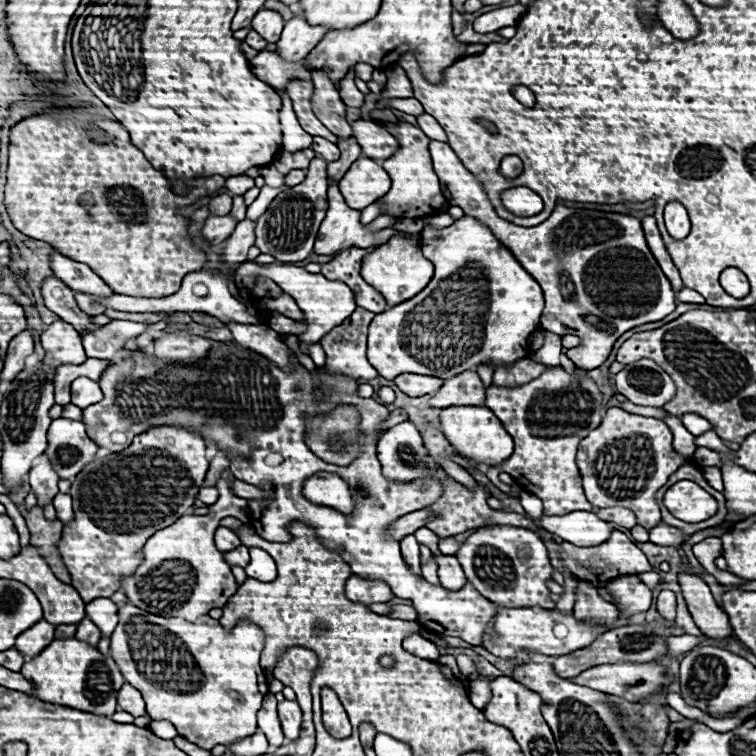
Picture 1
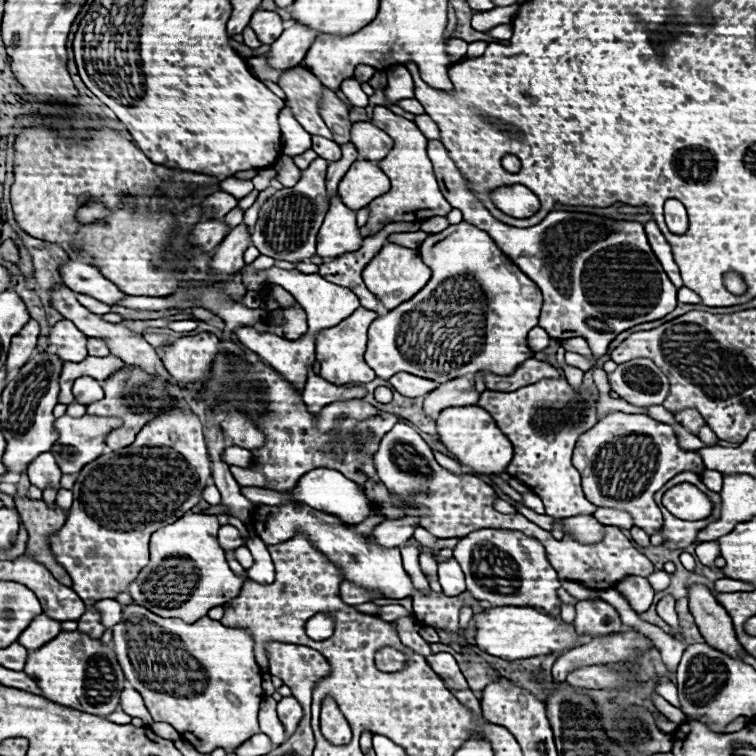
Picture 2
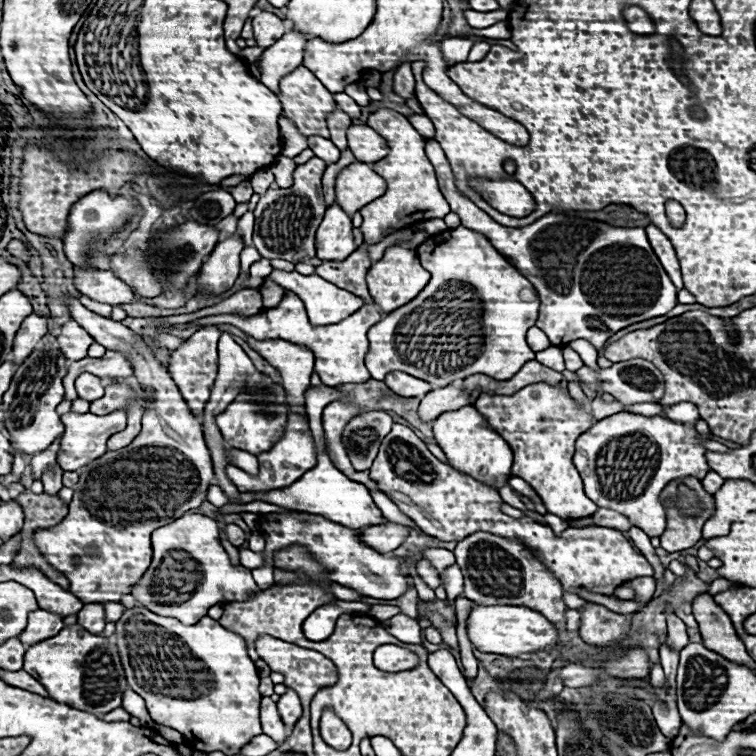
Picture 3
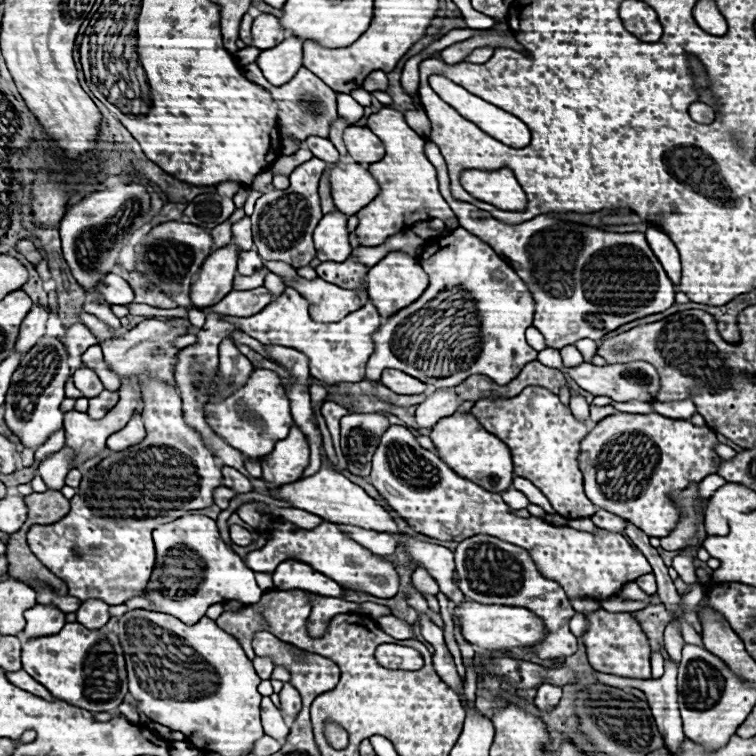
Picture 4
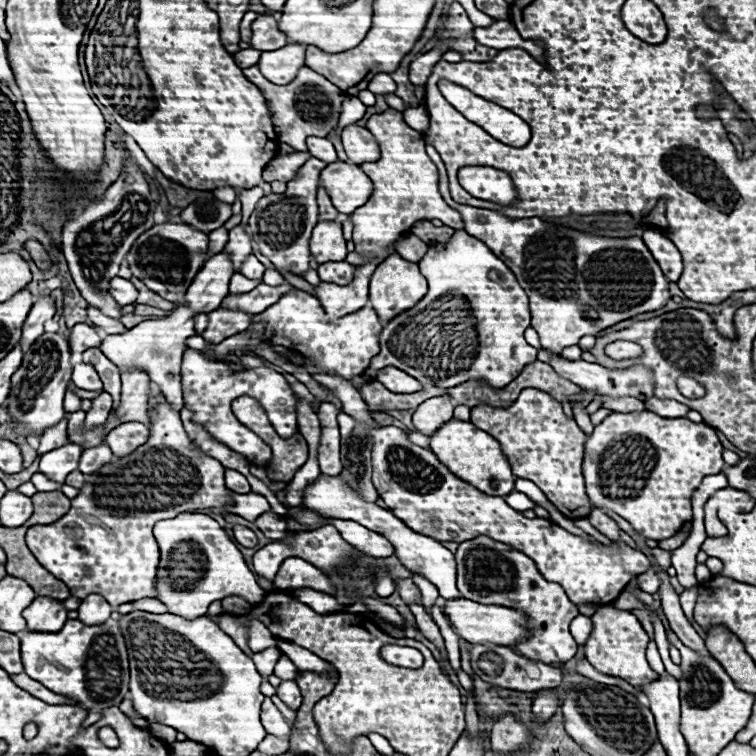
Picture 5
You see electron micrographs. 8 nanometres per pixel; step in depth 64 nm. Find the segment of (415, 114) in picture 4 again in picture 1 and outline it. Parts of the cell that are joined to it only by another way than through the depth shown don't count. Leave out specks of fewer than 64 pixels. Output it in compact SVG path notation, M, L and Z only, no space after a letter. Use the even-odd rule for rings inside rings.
M420 114L418 116L418 126L420 130L430 138L430 140L438 140L438 142L446 142L446 132L442 130L442 126L428 114Z

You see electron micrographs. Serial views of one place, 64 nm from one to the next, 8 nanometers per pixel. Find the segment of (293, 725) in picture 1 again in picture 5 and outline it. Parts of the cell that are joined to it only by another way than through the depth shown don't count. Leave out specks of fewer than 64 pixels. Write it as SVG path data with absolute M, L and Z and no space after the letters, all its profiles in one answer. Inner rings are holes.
M284 680L284 682L280 684L280 688L276 690L276 694L278 694L278 698L280 698L290 710L298 710L300 704L302 704L302 696L300 696L300 690L298 690L298 686L296 686L294 680Z

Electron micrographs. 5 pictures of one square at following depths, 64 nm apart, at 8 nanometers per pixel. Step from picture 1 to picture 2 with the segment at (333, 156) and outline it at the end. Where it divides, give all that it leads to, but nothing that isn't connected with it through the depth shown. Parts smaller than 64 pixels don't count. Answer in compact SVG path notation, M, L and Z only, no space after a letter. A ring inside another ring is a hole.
M312 136L312 150L328 162L340 158L340 146L328 138L322 138L322 136Z

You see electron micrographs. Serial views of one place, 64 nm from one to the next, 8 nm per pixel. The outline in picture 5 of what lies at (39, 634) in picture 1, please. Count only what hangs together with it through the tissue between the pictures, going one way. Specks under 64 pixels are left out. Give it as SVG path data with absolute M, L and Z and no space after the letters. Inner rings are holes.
M38 596L26 610L24 618L28 622L26 630L32 632L58 632L66 622L66 608L60 608L60 602L54 598Z

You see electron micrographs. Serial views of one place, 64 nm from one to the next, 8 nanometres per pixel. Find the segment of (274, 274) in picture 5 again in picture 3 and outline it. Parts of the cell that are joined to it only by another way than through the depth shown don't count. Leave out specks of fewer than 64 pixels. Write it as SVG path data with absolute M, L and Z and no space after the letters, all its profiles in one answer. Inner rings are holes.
M266 280L263 283L263 289L261 290L261 295L263 298L263 308L270 309L274 308L279 304L285 294L285 290L278 286L276 283Z

